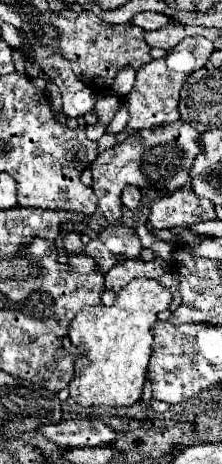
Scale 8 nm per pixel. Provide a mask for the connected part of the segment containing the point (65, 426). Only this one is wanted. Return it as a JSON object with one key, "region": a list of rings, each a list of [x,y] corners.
{"region":[[[67,420],[61,424],[39,426],[37,430],[59,448],[83,448],[83,446],[105,446],[115,440],[113,428],[99,420]]]}

